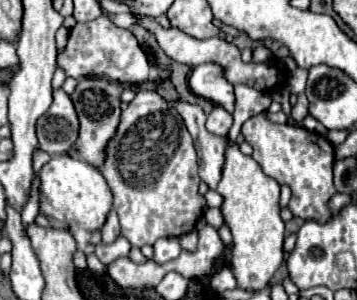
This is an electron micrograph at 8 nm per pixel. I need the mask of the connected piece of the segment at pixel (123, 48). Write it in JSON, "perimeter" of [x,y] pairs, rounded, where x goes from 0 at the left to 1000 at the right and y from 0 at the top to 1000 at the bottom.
{"perimeter":[[[277,53],[238,80],[210,80],[193,107],[182,160],[160,180],[160,227],[199,260],[238,260],[249,247],[289,247],[322,273],[395,280],[417,267],[417,207],[389,160],[378,120],[311,73],[305,53]]]}

